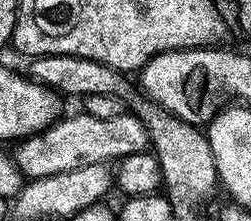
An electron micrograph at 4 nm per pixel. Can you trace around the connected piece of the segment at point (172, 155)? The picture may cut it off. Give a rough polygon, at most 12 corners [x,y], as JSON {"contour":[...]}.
{"contour":[[85,57],[32,59],[62,95],[109,94],[142,122],[164,197],[209,198],[219,183],[206,133],[128,75]]}

